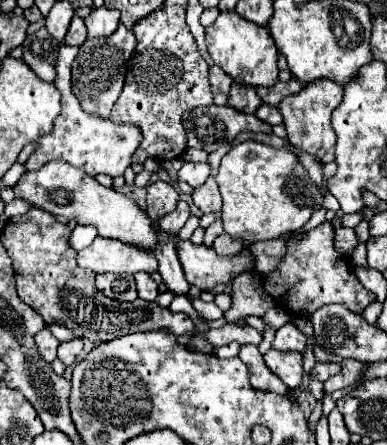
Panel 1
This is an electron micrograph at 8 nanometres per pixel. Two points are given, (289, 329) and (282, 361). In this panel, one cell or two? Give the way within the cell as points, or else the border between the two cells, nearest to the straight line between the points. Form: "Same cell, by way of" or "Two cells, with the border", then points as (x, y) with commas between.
Two cells, with the border (271, 347), (281, 351), (296, 351), (303, 353)

